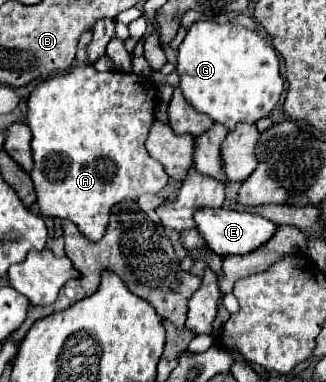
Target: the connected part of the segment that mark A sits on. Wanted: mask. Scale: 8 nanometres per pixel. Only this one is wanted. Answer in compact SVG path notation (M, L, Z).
M86 64L68 72L62 72L58 76L52 76L50 80L38 84L30 98L28 98L28 126L32 130L32 154L34 154L34 170L32 170L32 182L36 186L36 194L38 194L38 204L40 204L40 212L44 216L50 218L68 218L72 220L78 230L92 242L98 242L108 226L108 216L110 216L110 208L122 200L138 200L142 194L158 194L166 184L168 184L168 174L164 172L164 168L160 166L158 160L154 160L144 142L148 138L150 126L154 122L154 104L156 104L156 92L158 88L150 82L150 78L142 78L138 74L132 72L118 72L118 70L108 70L108 72L98 72L94 66Z

